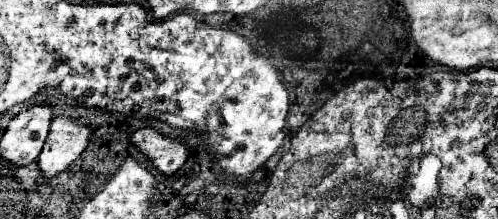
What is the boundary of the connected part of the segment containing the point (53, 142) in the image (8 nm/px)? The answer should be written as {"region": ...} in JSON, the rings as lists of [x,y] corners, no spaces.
{"region":[[[65,115],[55,117],[51,123],[51,131],[45,141],[45,147],[37,159],[43,175],[53,177],[65,171],[87,147],[89,135],[91,135],[91,129],[87,123]]]}

